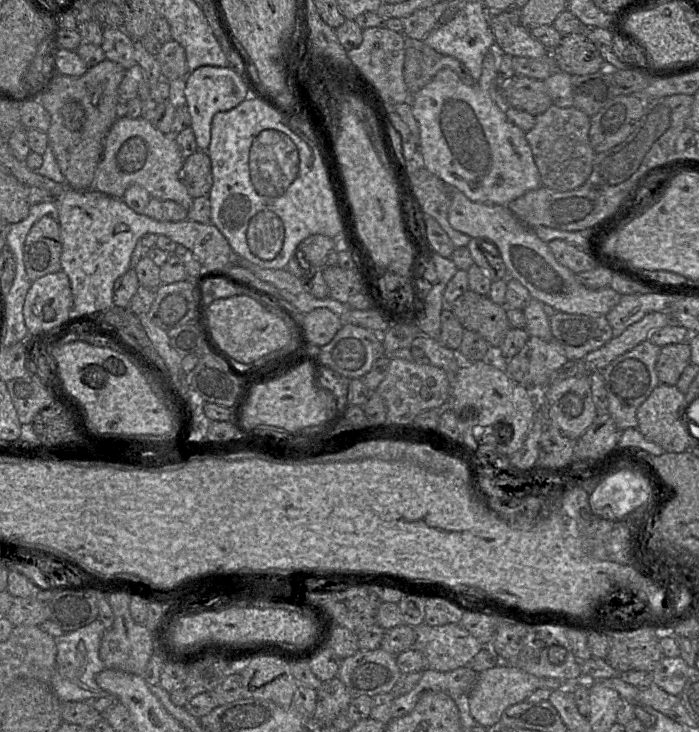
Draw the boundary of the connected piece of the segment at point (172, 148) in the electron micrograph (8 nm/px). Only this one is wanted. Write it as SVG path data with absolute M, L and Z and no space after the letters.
M143 117L117 118L106 135L102 156L95 171L93 189L122 199L130 186L139 185L152 198L174 201L189 210L194 199L181 181L184 158L173 136L163 134Z

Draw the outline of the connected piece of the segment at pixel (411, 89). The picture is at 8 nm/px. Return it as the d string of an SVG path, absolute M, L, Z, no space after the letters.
M406 37L404 49L403 78L410 97L427 85L443 68L452 69L465 85L472 86L476 82L460 61L436 52L422 40Z

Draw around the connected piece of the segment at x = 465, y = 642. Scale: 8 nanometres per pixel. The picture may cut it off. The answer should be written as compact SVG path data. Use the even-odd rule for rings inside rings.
M460 623L440 626L420 624L415 629L415 642L410 649L419 651L426 659L427 668L447 672L469 665L473 657L483 648L480 642Z

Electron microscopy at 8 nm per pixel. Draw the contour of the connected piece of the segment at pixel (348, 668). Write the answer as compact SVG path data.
M380 647L374 650L358 650L342 659L337 678L343 682L351 697L389 693L402 673L392 655Z

